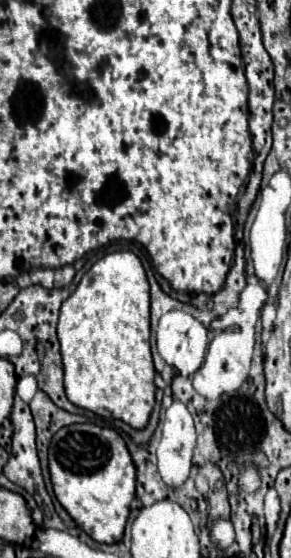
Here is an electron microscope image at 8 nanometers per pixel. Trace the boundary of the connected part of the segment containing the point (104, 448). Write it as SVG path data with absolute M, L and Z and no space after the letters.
M72 424L52 438L48 458L52 488L64 510L92 540L118 542L124 534L136 484L136 470L122 436L96 424Z

